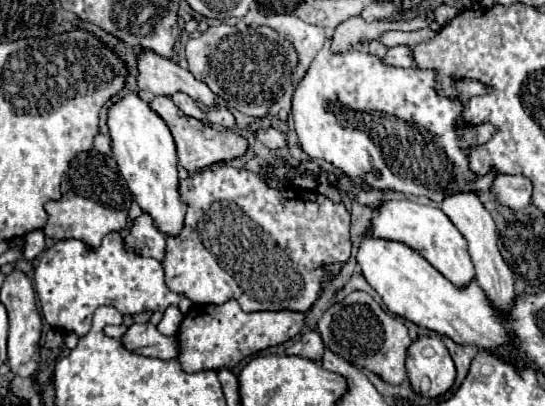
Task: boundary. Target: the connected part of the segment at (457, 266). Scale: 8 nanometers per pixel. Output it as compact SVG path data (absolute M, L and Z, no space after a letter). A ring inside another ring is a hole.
M393 197L377 209L377 215L371 219L373 237L401 241L411 249L419 251L445 279L455 287L467 287L475 279L475 267L467 253L467 241L451 223L451 219L437 207L409 201L405 197Z

